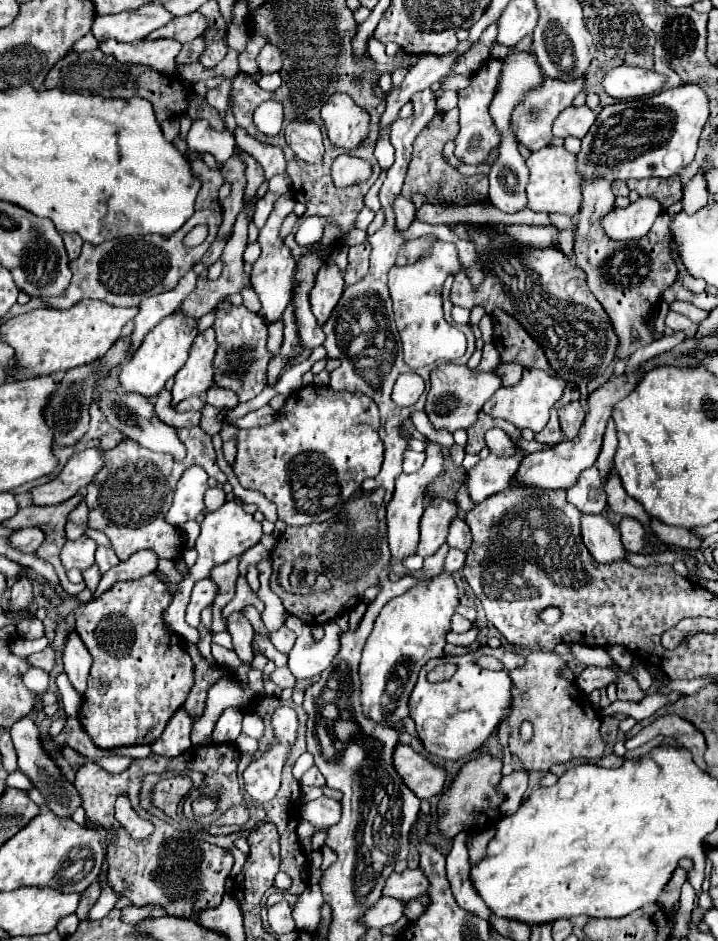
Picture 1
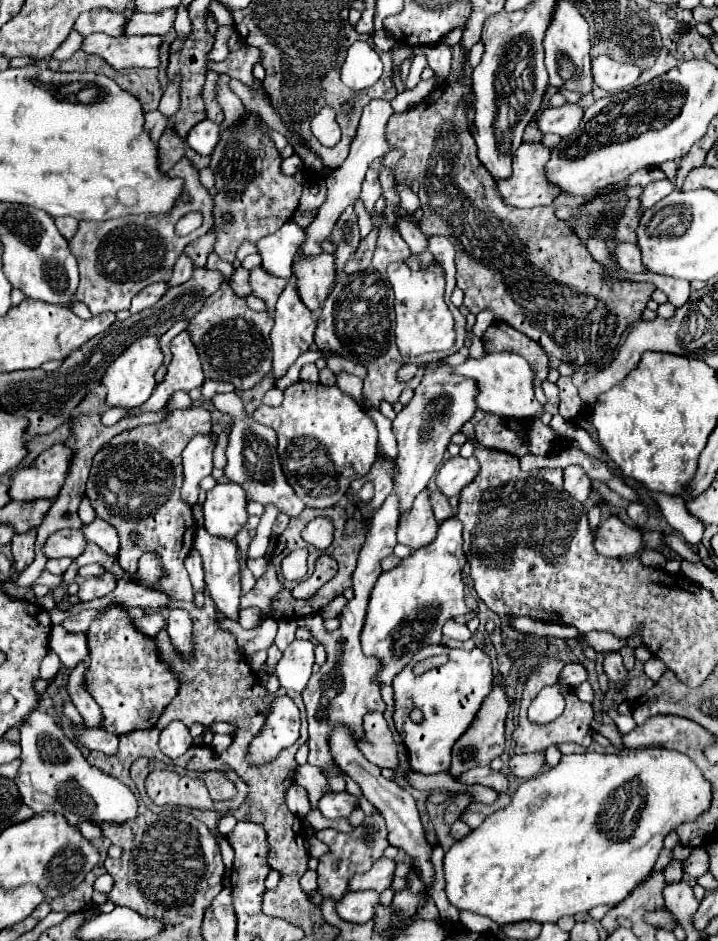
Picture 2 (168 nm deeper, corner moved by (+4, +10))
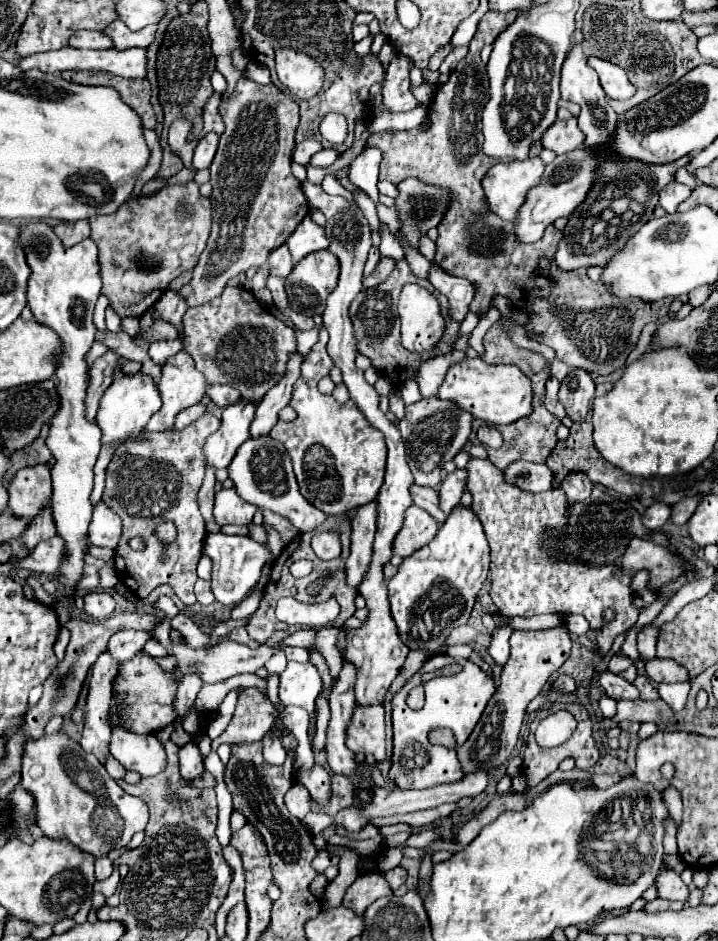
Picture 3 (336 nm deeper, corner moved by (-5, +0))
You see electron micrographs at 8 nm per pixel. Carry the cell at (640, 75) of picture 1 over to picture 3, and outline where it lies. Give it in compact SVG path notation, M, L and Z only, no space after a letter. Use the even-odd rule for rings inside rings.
M594 56L590 58L590 66L598 72L600 84L608 98L628 100L636 94L636 86L628 80L626 70L622 70L620 66L616 66L608 60L602 60L602 58L594 58Z

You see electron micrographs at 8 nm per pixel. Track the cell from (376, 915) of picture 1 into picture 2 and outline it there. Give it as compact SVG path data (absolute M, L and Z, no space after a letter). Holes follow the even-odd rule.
M347 892L341 900L337 900L335 910L345 922L365 924L373 918L373 904L377 902L377 892Z

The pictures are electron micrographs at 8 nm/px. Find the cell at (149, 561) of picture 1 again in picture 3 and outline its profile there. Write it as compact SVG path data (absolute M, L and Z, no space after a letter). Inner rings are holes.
M104 590L88 592L84 596L84 612L88 618L94 618L94 620L108 618L114 612L114 606L116 606L114 598Z

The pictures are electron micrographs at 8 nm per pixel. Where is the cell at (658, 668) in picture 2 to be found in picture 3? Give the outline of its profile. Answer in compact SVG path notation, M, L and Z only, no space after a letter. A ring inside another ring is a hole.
M660 682L660 684L658 684L658 694L660 694L660 698L662 698L666 704L670 704L674 712L678 712L678 710L684 708L688 692L690 692L690 684L688 684L688 682L674 682L674 684Z

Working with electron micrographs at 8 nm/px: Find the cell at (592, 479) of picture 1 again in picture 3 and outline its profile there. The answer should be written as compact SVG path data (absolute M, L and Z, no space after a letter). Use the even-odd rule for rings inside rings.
M584 472L568 474L560 486L564 488L570 502L584 502L592 494L592 482Z

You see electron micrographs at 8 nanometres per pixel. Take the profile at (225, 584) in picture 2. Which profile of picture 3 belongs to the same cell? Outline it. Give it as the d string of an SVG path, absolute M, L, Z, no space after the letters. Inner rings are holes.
M222 532L208 534L204 542L204 554L212 560L212 594L218 604L226 608L236 608L258 584L264 562L272 556L270 550L248 536L226 536Z

